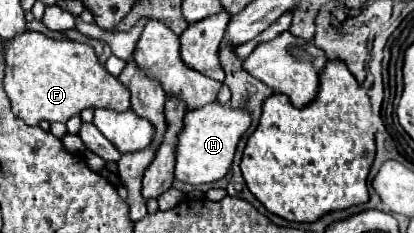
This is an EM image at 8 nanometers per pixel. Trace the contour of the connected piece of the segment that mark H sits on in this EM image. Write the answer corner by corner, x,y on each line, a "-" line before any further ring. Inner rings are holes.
218,102
206,104
198,110
190,110
184,116
184,126
176,144
174,178
188,184
210,184
224,178
234,160
238,140
250,126
250,114
244,108
230,108

